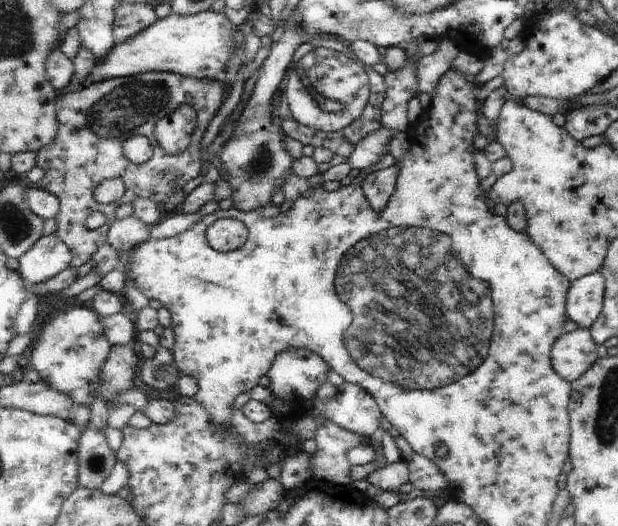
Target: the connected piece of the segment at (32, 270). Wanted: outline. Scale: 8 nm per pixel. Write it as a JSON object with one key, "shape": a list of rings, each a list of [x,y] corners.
{"shape":[[[57,235],[44,236],[18,260],[17,271],[29,285],[43,283],[73,268],[73,255]]]}

